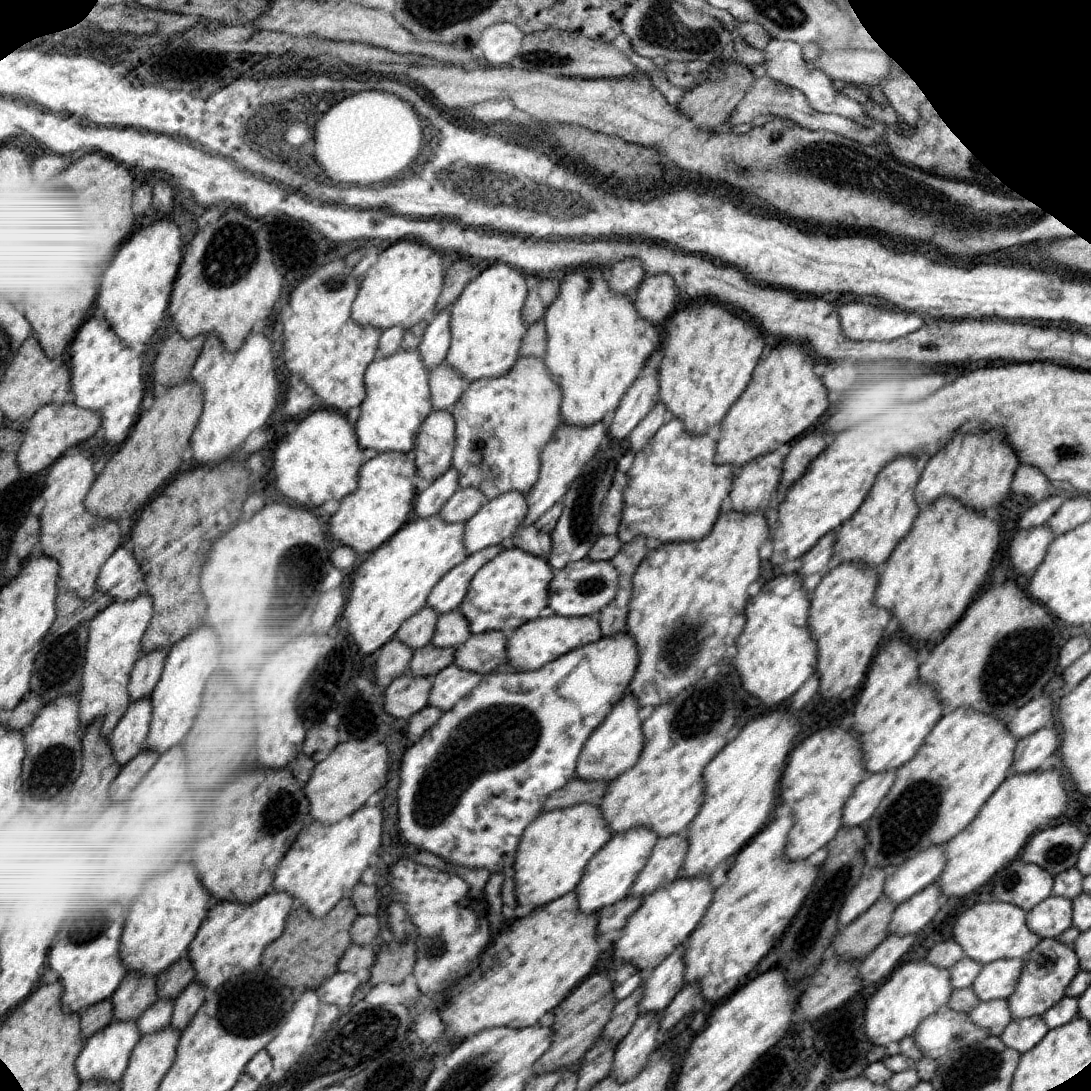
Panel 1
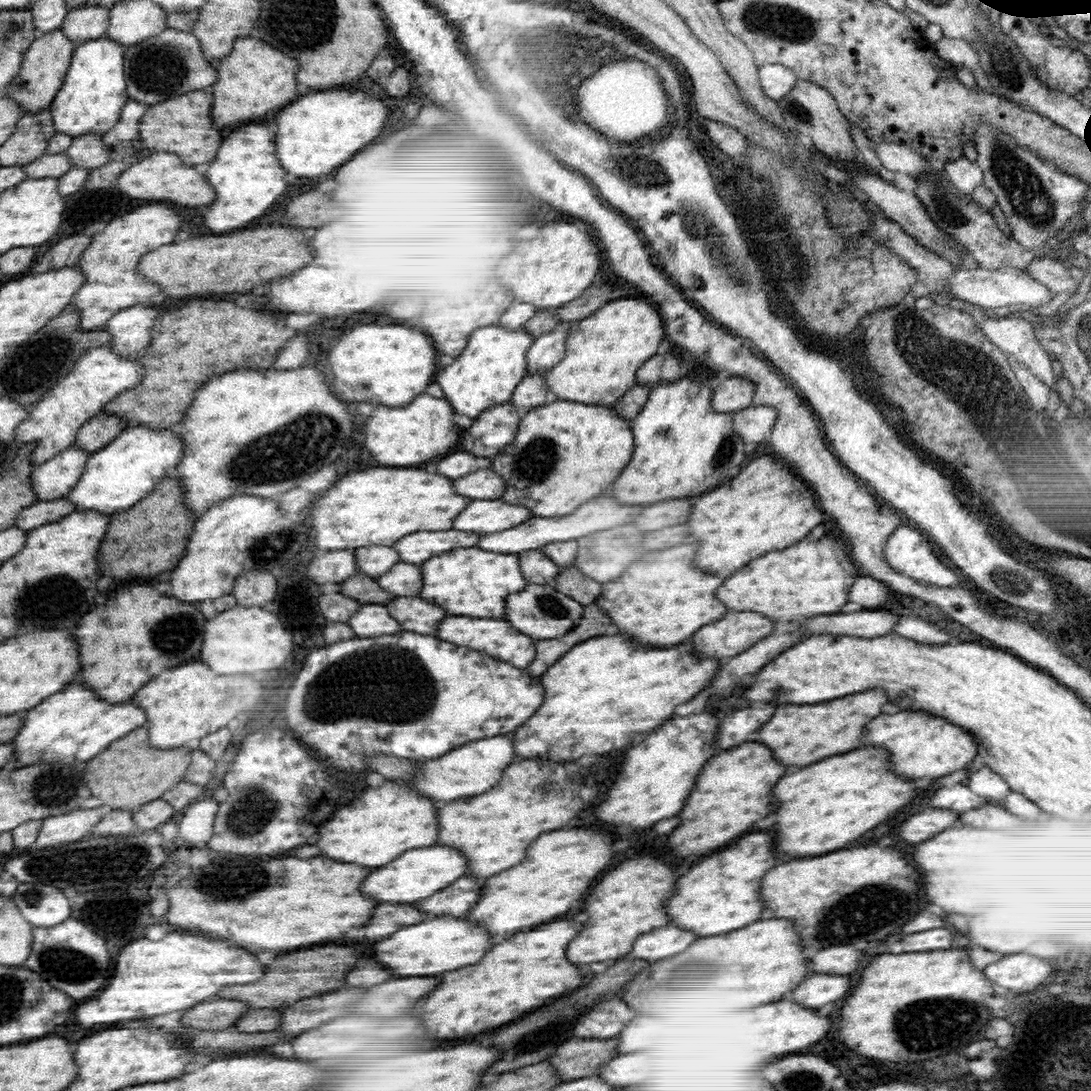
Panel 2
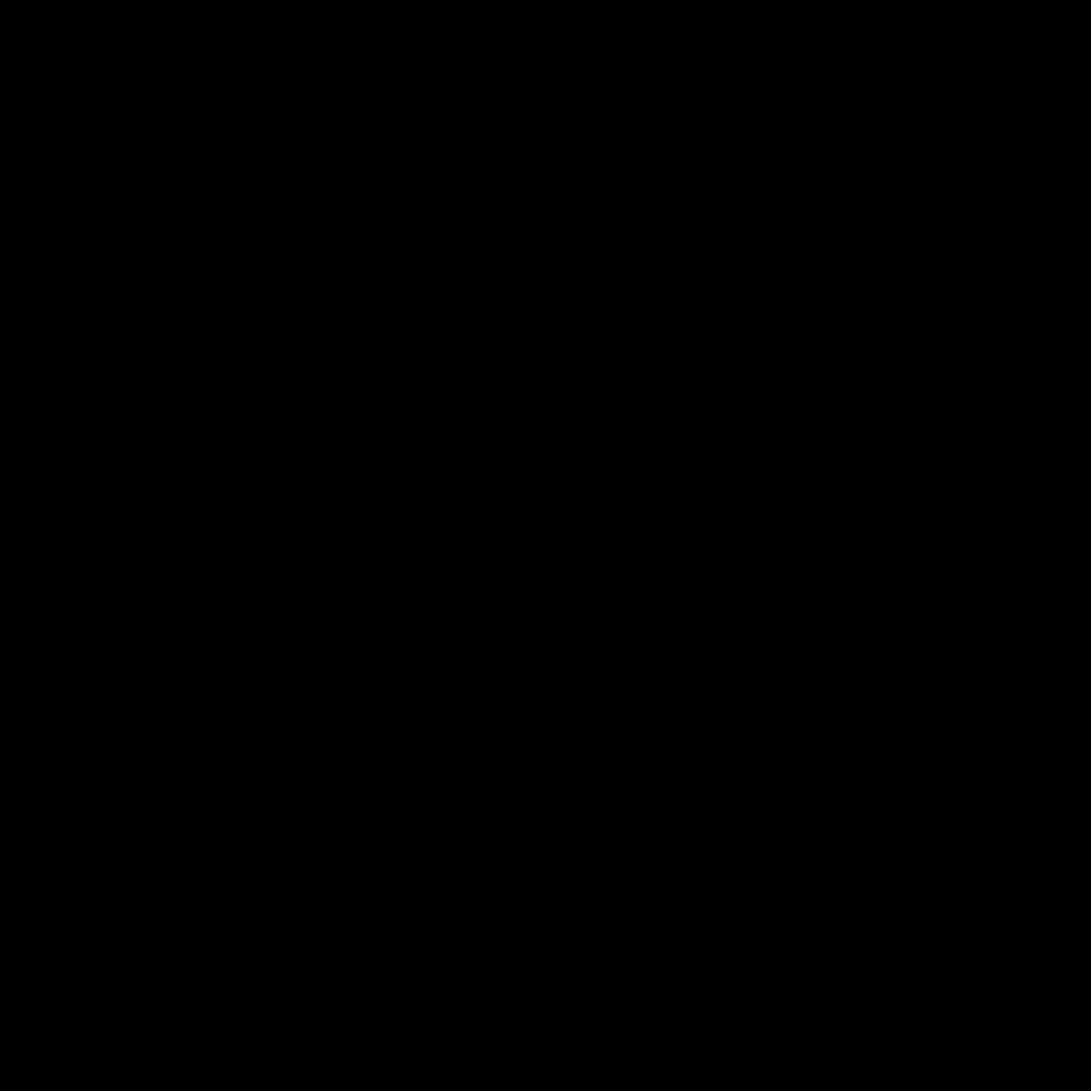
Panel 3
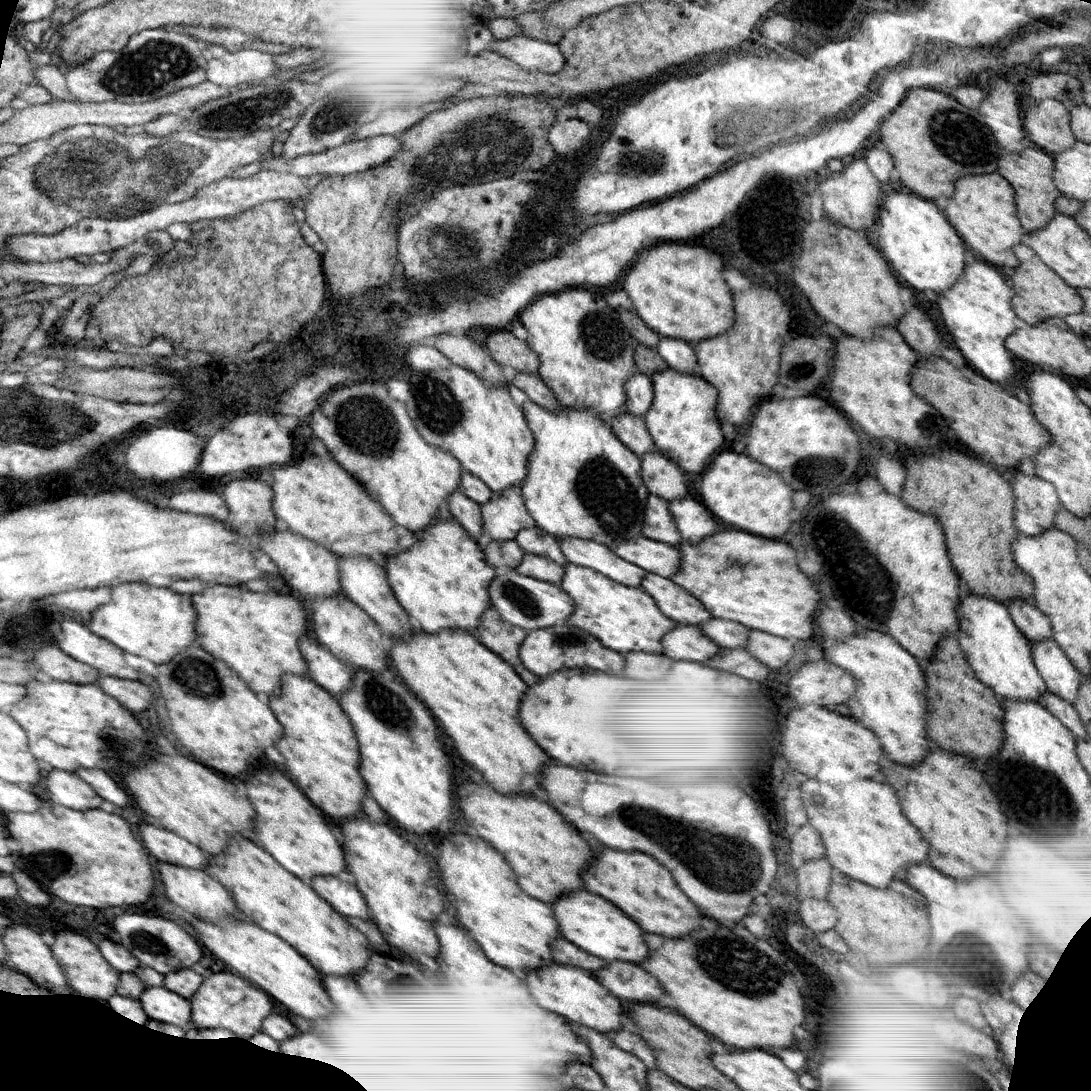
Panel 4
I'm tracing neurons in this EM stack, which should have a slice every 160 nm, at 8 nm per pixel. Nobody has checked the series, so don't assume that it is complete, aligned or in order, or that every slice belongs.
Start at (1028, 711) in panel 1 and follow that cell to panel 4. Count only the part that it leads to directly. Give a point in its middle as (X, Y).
(166, 846)

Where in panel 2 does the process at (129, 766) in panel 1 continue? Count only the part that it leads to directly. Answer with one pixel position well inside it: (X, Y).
(39, 514)

